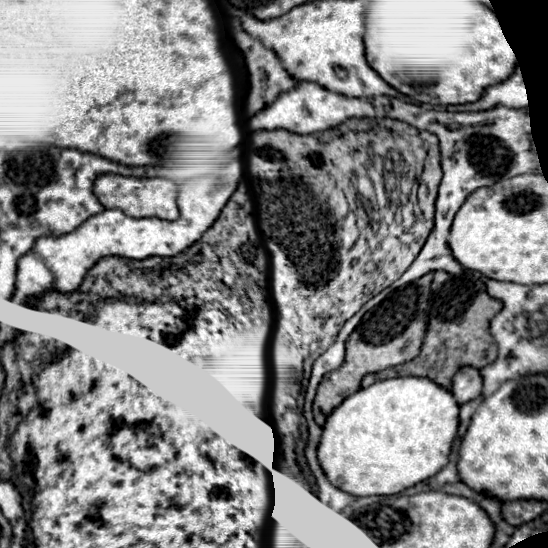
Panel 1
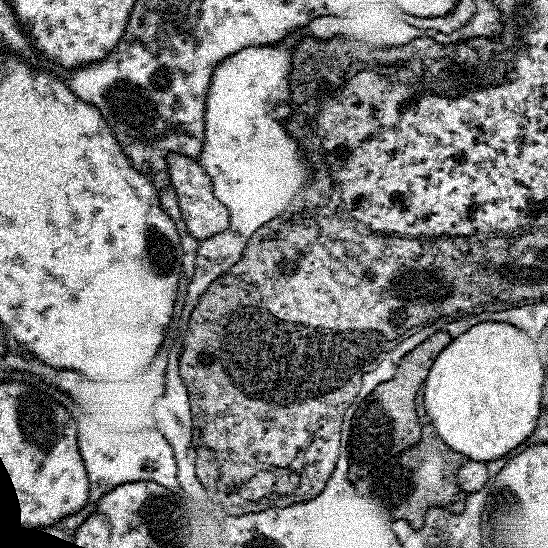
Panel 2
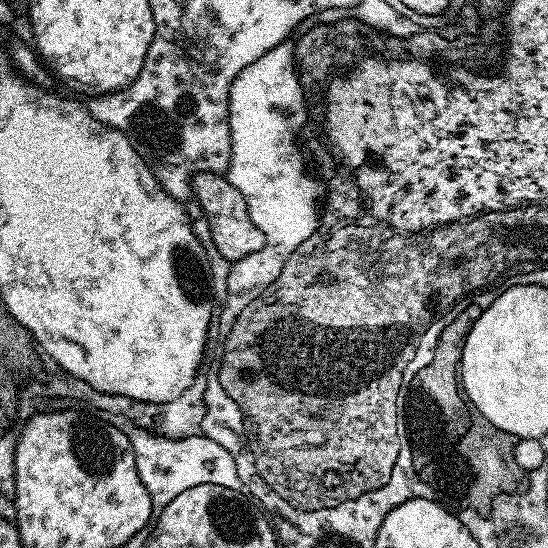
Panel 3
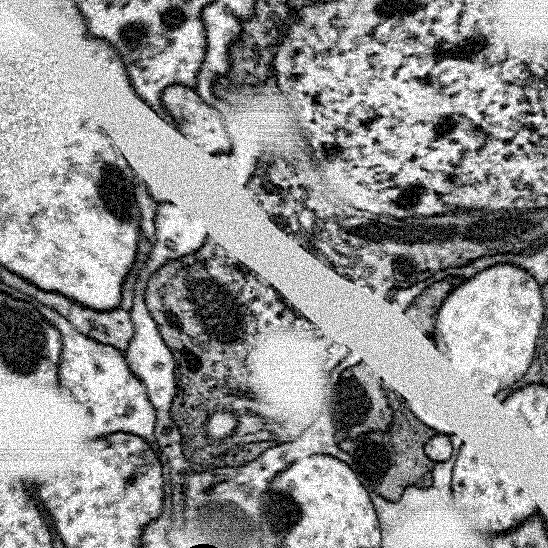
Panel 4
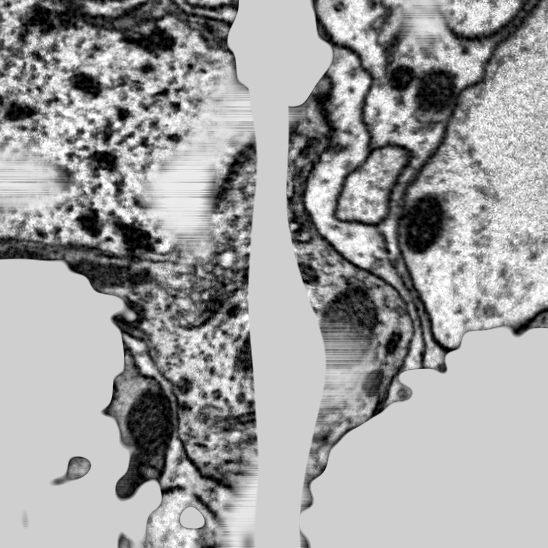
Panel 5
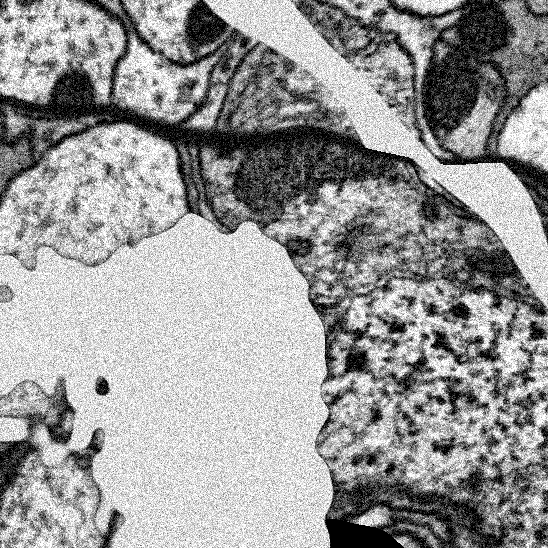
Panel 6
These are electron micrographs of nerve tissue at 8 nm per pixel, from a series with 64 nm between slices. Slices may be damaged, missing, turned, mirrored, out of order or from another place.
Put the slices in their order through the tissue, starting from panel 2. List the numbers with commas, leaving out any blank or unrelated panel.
2, 3, 6, 1, 5, 4

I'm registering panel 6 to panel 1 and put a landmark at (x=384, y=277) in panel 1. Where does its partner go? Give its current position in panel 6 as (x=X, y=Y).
(x=401, y=98)

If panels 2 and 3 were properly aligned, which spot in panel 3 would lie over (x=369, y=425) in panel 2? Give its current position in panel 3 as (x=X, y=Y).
(x=420, y=414)

